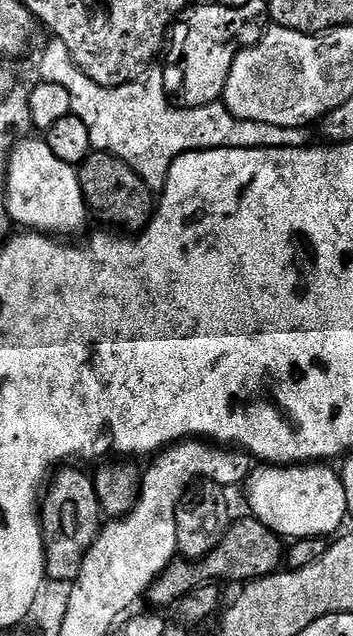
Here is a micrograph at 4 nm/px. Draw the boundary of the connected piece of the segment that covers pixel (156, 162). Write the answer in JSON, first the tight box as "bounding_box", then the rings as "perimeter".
{"bounding_box":[39,38,313,193],"perimeter":[[[58,38],[51,40],[52,44],[44,51],[40,59],[39,78],[46,83],[57,83],[70,93],[72,114],[79,117],[82,125],[86,125],[86,133],[90,133],[92,151],[105,151],[117,155],[126,165],[130,165],[146,181],[153,193],[163,192],[172,162],[185,151],[212,151],[223,147],[307,147],[313,142],[311,126],[283,127],[282,125],[266,125],[266,121],[246,121],[229,114],[223,104],[212,104],[206,107],[186,107],[168,104],[166,83],[148,83],[133,81],[123,83],[120,87],[103,87],[88,75],[78,75],[78,68],[72,60],[72,54],[66,49],[64,42]]]}

